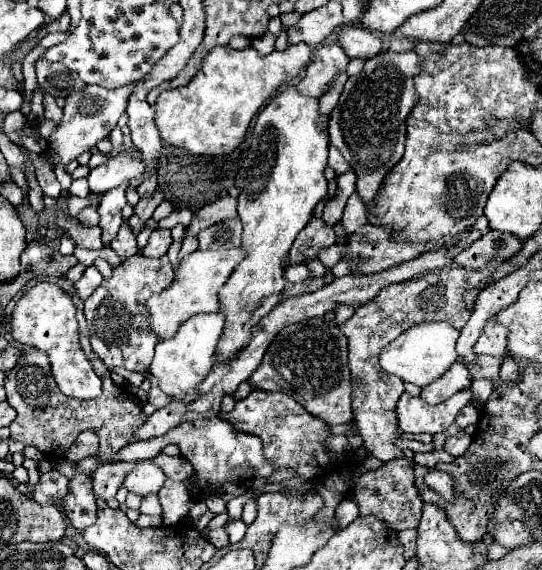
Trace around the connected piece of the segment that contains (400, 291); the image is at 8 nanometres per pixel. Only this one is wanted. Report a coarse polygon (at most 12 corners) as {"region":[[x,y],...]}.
{"region":[[457,265],[381,289],[341,325],[353,413],[365,449],[395,447],[403,381],[379,351],[419,323],[469,321],[465,289],[487,281]]}

